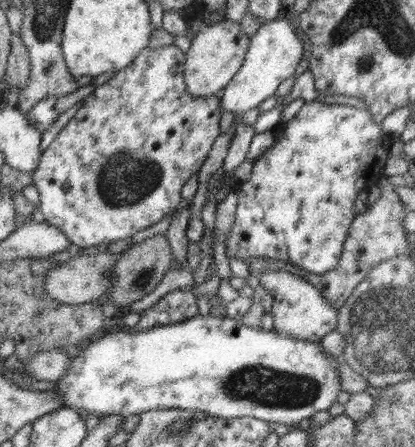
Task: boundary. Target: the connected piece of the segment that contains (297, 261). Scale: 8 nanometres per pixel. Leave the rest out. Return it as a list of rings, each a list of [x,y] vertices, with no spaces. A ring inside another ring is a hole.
[[[318,101],[305,102],[292,120],[281,125],[280,134],[275,141],[271,143],[271,146],[260,158],[253,161],[253,169],[249,179],[240,184],[240,190],[236,192],[238,201],[233,230],[225,242],[227,244],[225,251],[227,258],[229,260],[232,258],[239,259],[243,262],[247,262],[249,258],[252,261],[276,260],[284,264],[295,265],[310,273],[334,271],[340,261],[342,250],[344,250],[344,241],[354,220],[355,201],[362,191],[369,192],[374,186],[380,185],[380,175],[388,160],[391,160],[391,157],[389,149],[384,146],[384,131],[382,131],[381,123],[377,123],[373,119],[370,111],[342,104],[325,104]]]

